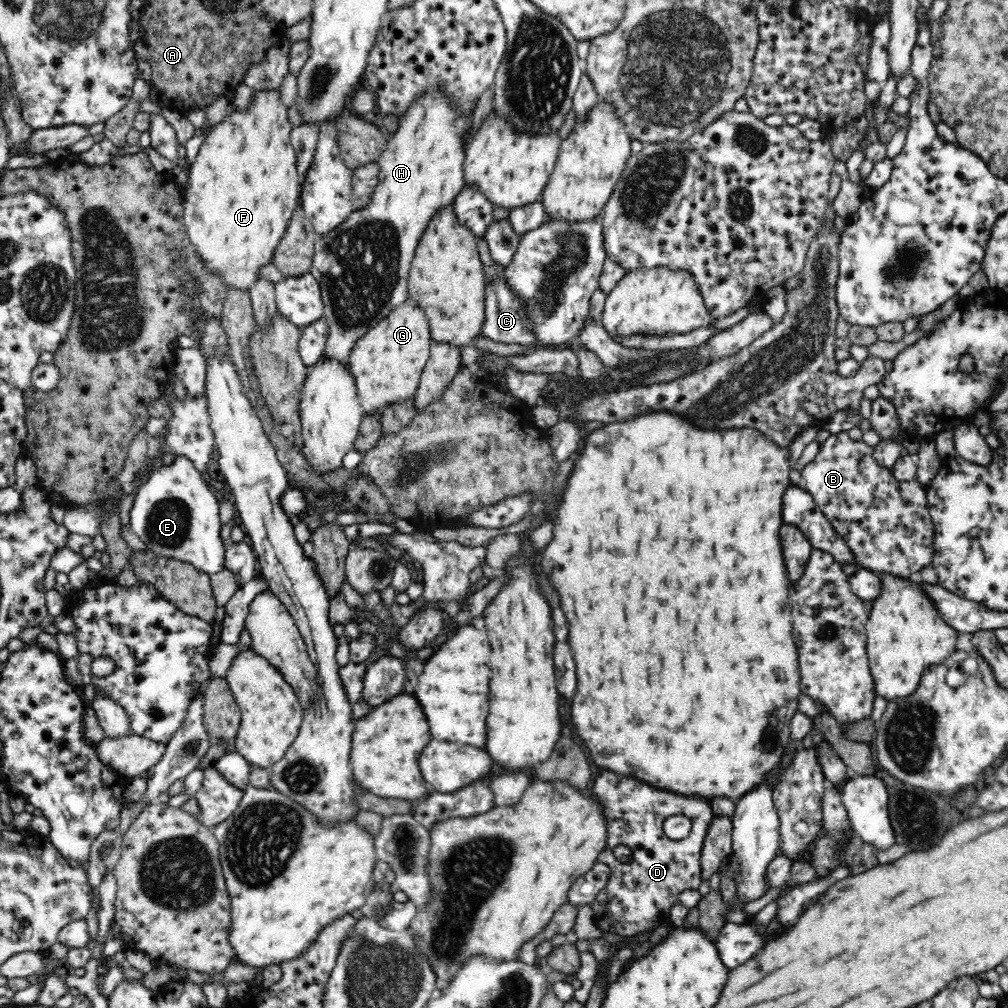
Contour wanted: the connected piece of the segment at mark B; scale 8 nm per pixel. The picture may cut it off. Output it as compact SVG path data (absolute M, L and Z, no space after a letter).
M846 432L832 434L822 443L816 458L801 469L803 486L850 548L855 567L913 578L924 566L931 565L934 557L934 525L929 515L926 488L916 479L896 479L892 468L886 468L874 459L874 448L862 440L853 440Z

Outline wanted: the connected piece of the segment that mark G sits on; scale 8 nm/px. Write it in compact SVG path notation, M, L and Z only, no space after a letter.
M410 298L358 337L347 358L364 415L381 413L388 404L402 402L415 394L432 341L426 313Z

